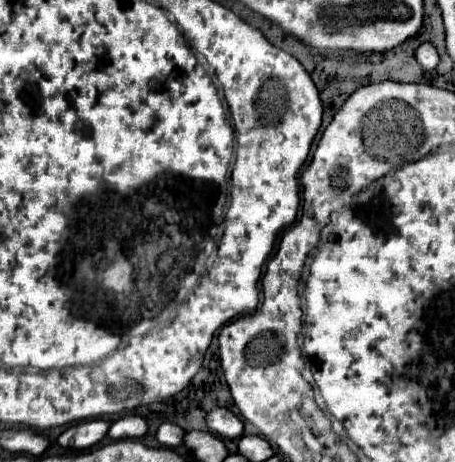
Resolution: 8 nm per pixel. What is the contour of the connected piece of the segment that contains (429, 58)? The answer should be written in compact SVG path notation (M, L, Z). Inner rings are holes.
M431 42L421 44L415 50L415 58L423 66L423 70L435 70L437 64L439 64L439 54L437 54L437 50L435 50L435 46Z

